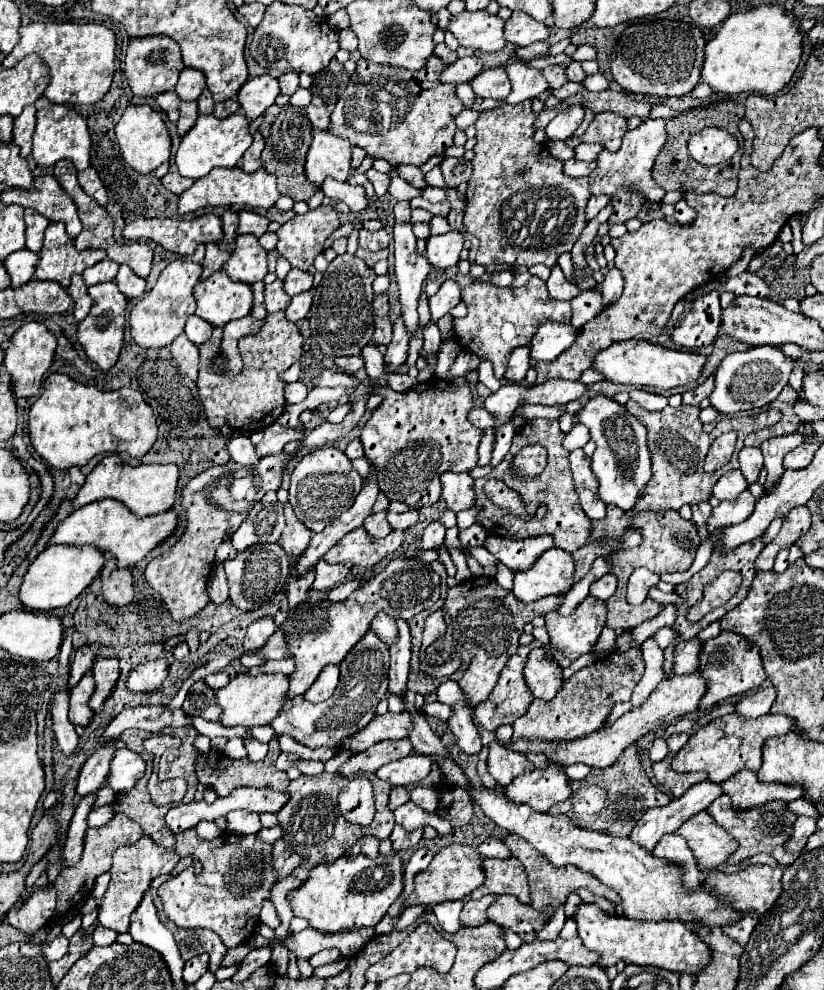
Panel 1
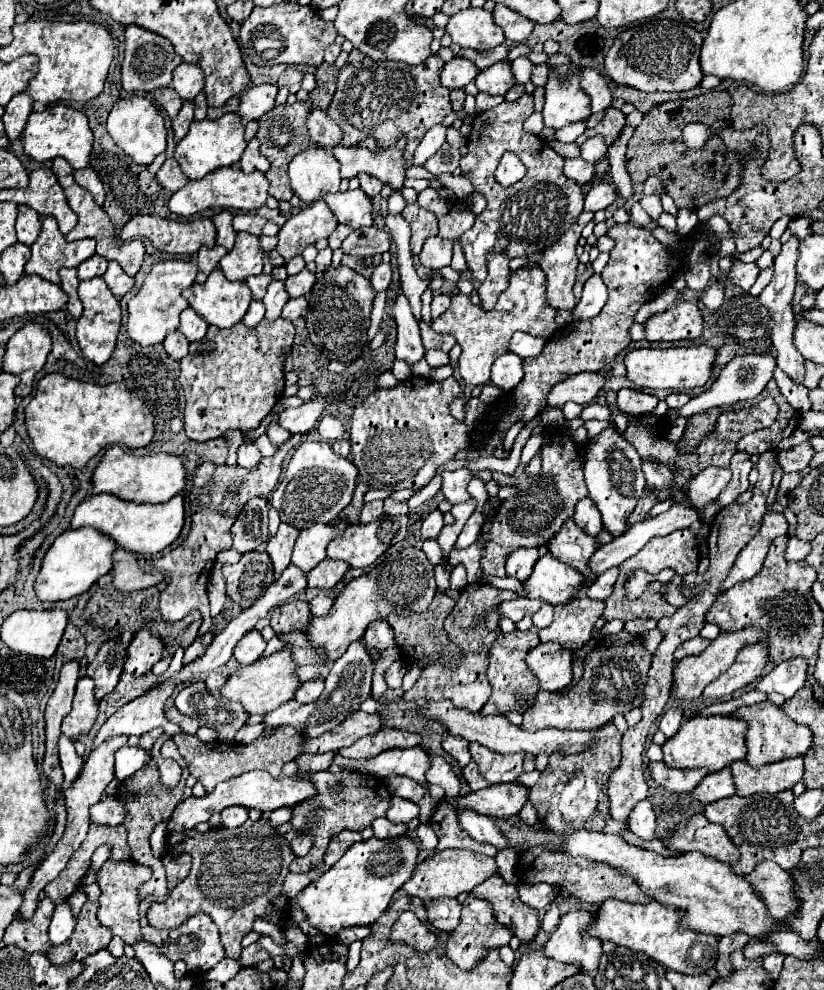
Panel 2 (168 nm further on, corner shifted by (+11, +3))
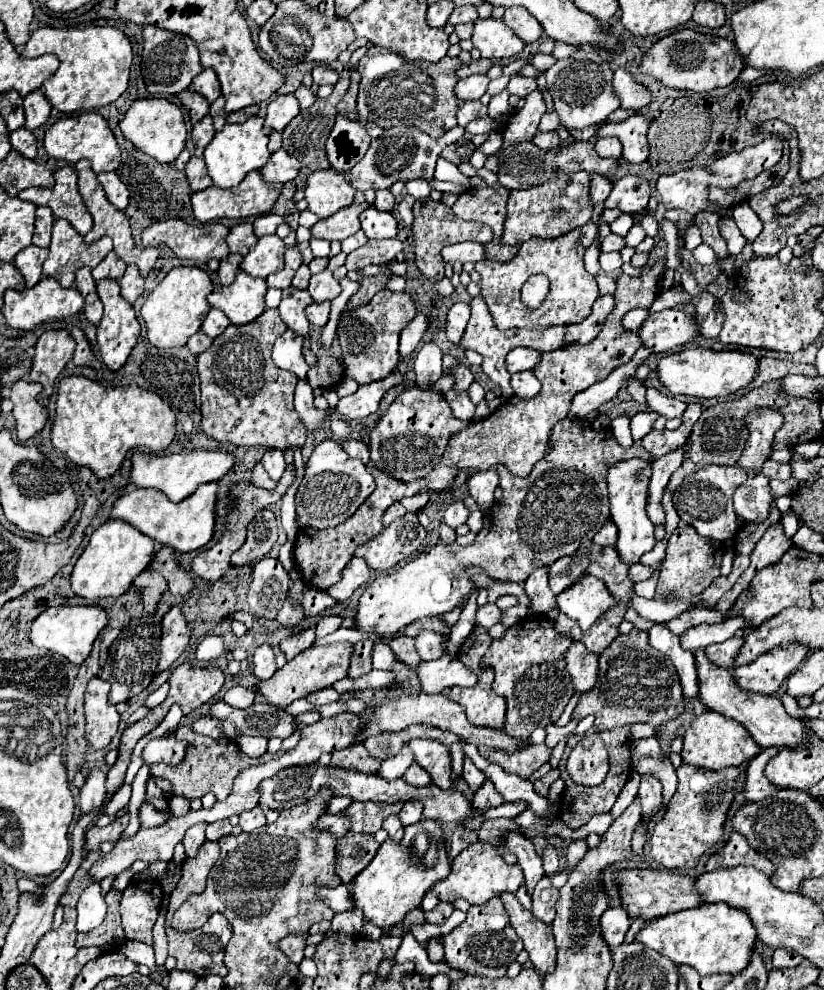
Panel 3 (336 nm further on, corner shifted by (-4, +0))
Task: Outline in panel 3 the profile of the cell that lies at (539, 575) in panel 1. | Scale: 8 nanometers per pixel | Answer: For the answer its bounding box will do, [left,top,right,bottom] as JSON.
[557,574,615,630]

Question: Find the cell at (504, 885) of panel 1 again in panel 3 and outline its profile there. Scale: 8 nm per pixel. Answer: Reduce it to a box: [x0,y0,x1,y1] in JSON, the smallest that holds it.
[499,892,555,974]

